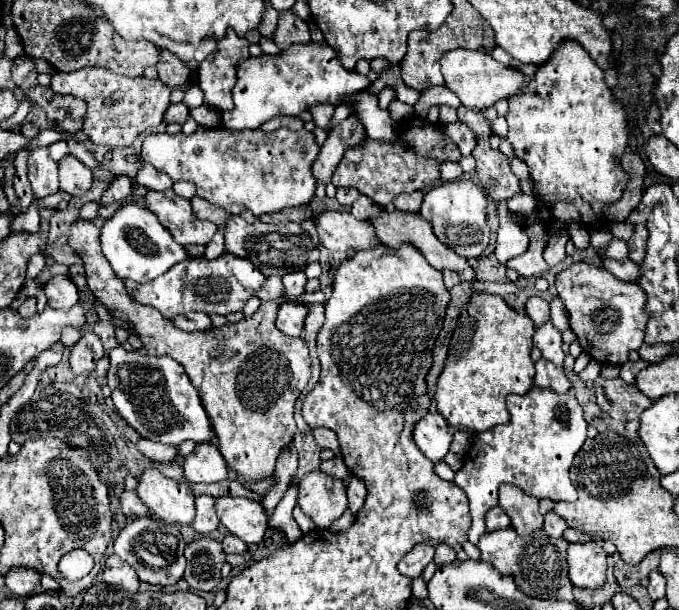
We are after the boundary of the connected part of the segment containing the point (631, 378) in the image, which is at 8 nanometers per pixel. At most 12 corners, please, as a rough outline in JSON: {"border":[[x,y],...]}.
{"border":[[645,360],[625,362],[621,378],[635,384],[639,370],[647,368]]}

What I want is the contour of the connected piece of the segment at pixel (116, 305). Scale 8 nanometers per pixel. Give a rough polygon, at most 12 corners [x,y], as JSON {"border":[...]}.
{"border":[[77,218],[93,296],[183,364],[237,476],[273,474],[311,378],[283,300],[183,332],[129,298]]}

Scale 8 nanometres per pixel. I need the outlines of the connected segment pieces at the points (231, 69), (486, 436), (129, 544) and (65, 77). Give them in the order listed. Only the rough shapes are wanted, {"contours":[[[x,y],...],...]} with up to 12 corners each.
{"contours":[[[229,34],[201,62],[205,104],[231,110],[237,66],[249,42]],[[571,392],[509,394],[507,424],[475,434],[455,484],[469,542],[501,484],[577,500],[569,468],[587,438]],[[157,518],[129,522],[115,554],[143,582],[183,578],[179,528]],[[55,72],[51,90],[87,102],[93,144],[127,148],[163,122],[161,80]]]}

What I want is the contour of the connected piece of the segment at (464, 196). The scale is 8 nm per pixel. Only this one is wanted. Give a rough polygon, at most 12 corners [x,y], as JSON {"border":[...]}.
{"border":[[467,178],[443,182],[419,214],[465,258],[489,246],[487,194]]}

